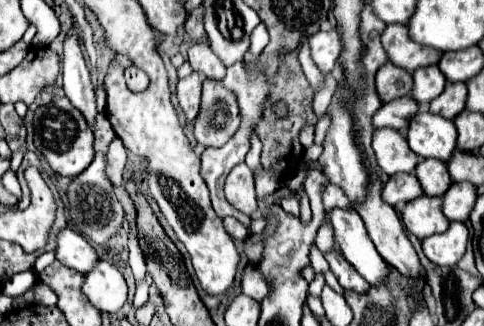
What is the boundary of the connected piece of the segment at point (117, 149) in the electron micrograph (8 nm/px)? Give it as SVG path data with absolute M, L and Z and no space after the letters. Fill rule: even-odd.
M115 138L113 142L111 142L111 146L109 146L109 154L107 154L107 176L109 176L109 180L112 182L116 198L119 200L119 196L117 194L126 194L123 187L123 173L125 166L127 164L127 150L125 150L125 146L123 146L123 142L119 142L119 138Z

